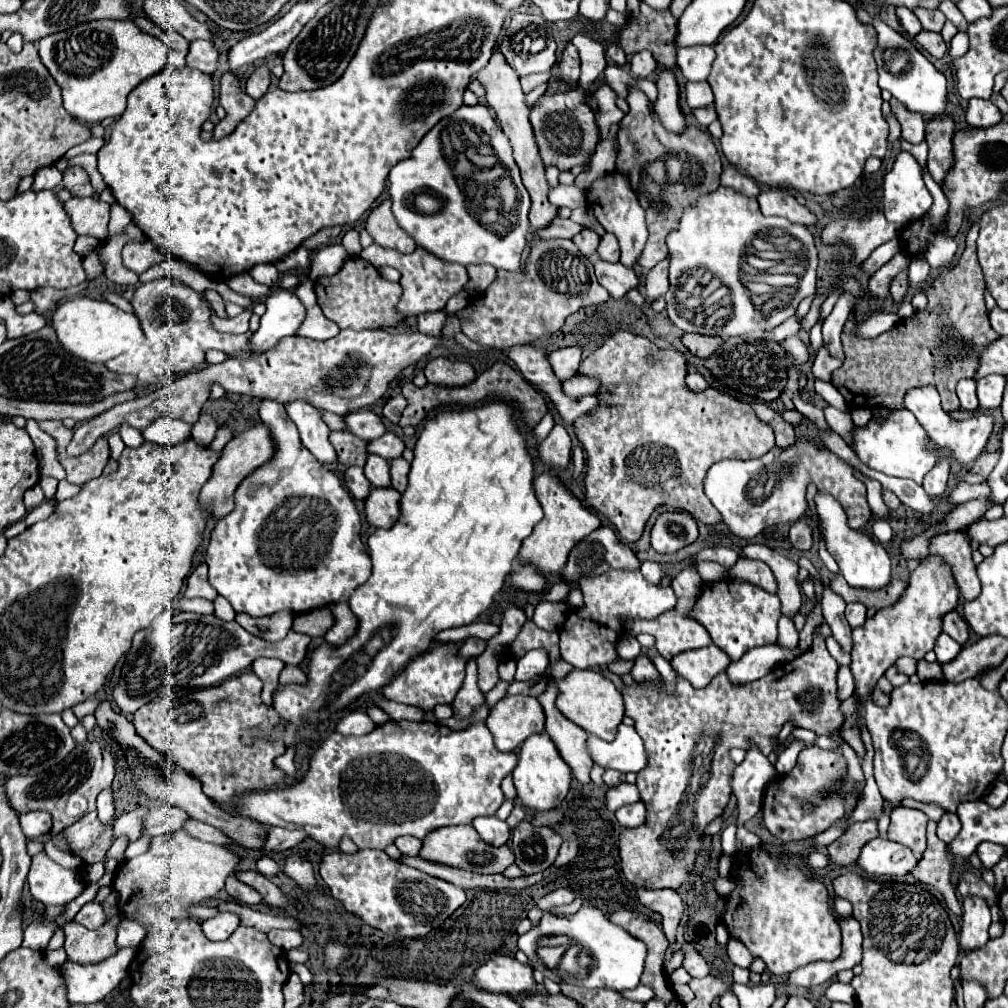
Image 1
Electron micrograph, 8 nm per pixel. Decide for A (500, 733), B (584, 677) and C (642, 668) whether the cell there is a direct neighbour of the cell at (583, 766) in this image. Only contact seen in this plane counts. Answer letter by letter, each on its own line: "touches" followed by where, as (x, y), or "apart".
A: touches (543, 712)
B: touches (564, 714)
C: apart

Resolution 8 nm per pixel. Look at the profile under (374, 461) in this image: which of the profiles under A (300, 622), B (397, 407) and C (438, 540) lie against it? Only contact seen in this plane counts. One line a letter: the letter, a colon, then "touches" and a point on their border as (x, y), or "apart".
A: apart
B: apart
C: apart

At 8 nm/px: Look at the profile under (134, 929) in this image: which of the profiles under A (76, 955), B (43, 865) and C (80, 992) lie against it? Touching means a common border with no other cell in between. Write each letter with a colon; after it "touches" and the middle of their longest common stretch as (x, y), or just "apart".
A: touches (117, 934)
B: apart
C: touches (128, 947)

